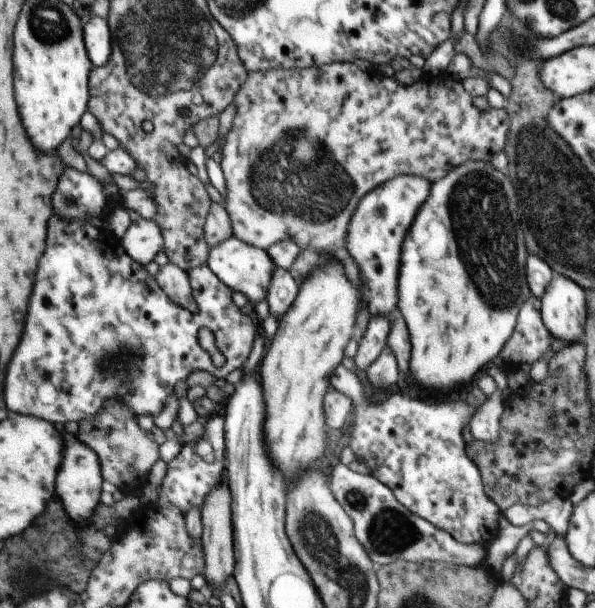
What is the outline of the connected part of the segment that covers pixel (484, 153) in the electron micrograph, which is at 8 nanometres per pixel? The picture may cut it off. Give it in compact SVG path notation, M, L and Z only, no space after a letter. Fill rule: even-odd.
M328 64L328 66L316 66L311 68L292 68L285 70L256 70L248 71L248 78L238 90L232 104L236 106L236 116L232 120L232 129L226 134L224 144L221 146L220 167L226 180L226 199L224 206L228 212L234 236L245 244L266 251L270 246L285 239L291 239L299 248L304 250L330 250L340 258L340 262L346 266L350 262L350 254L346 250L346 234L350 218L356 211L360 200L376 186L388 182L394 176L402 174L414 174L424 176L429 183L444 178L450 170L456 166L468 162L468 160L491 161L494 154L505 150L510 130L510 120L505 109L489 108L479 110L474 106L472 97L462 82L451 78L424 77L412 86L402 86L398 81L377 71L376 76L368 76L364 70L360 70L354 64ZM302 176L308 176L308 180L302 186Z

